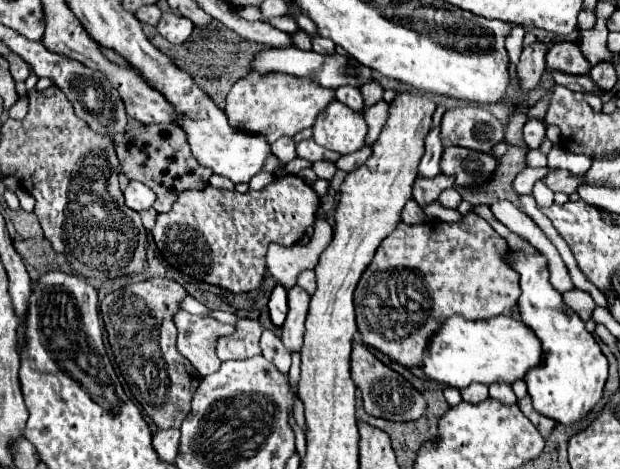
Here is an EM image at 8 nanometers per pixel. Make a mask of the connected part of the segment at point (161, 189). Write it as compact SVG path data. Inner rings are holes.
M174 123L160 125L142 125L138 129L130 129L124 133L122 141L116 145L116 153L120 159L122 173L128 179L136 179L148 185L156 193L154 209L158 213L166 213L176 201L178 193L186 189L204 189L212 175L212 169L202 167L190 153L184 131Z

